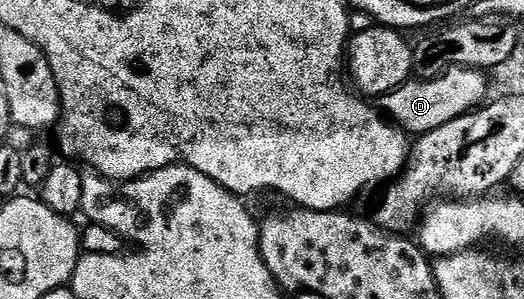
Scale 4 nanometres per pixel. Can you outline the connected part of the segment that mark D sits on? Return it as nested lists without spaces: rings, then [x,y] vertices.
[[[451,69],[429,81],[410,79],[379,98],[378,105],[387,120],[395,123],[405,133],[429,133],[485,104],[489,94],[488,81],[484,77],[487,76],[479,69]]]

